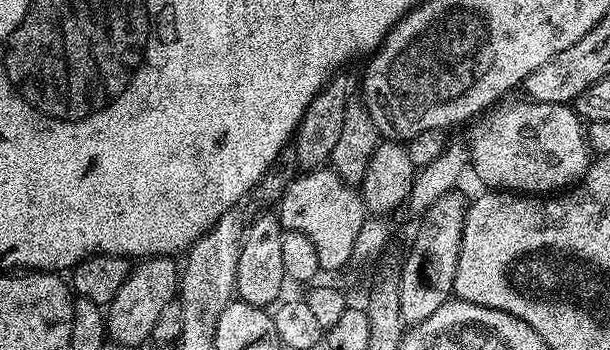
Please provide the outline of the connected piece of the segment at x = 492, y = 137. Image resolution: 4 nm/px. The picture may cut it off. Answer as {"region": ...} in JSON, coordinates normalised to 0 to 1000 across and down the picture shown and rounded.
{"region":[[[857,291],[839,294],[834,306],[815,303],[798,337],[787,346],[795,351],[779,354],[782,363],[774,380],[774,409],[770,406],[772,486],[780,486],[782,506],[800,540],[838,546],[867,563],[892,563],[900,551],[923,549],[933,529],[964,497],[967,423],[959,354],[933,297]]]}

